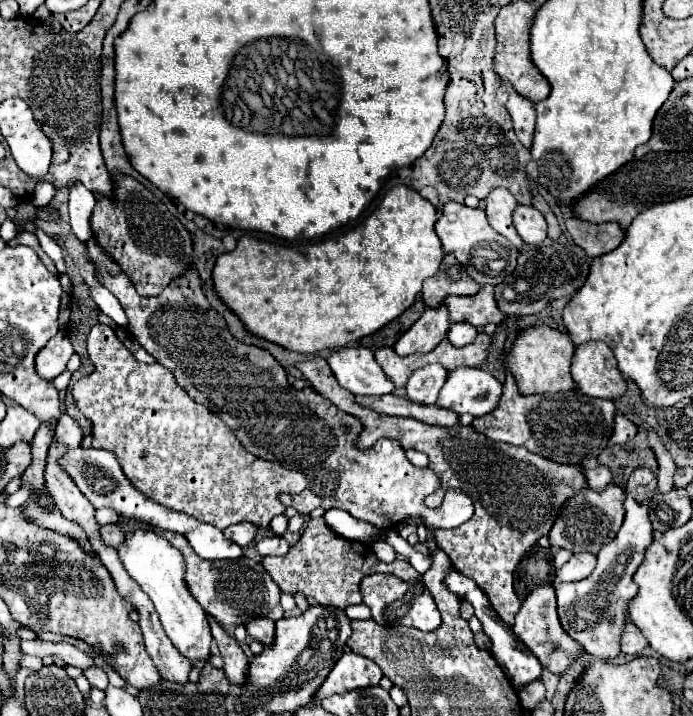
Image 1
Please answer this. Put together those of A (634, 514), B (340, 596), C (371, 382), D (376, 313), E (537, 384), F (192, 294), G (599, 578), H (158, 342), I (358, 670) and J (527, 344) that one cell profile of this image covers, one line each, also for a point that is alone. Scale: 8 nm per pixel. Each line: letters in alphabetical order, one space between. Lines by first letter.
A G
B
C
D
E J
F H
I

